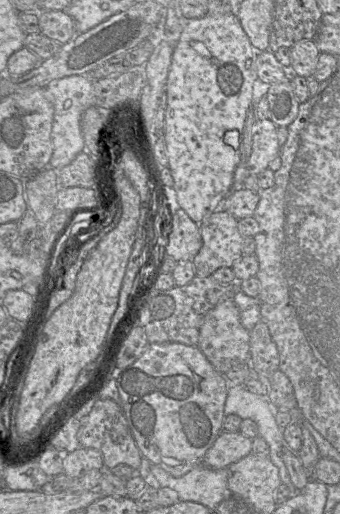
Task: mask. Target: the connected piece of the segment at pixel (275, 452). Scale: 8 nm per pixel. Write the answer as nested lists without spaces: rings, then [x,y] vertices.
[[[230,385],[224,405],[224,415],[228,414],[236,414],[242,419],[252,419],[257,424],[258,436],[269,445],[269,458],[279,470],[280,481],[288,487],[290,497],[296,495],[298,490],[292,484],[283,460],[283,446],[286,442],[282,428],[276,422],[275,409],[268,396],[254,394],[244,385]]]

